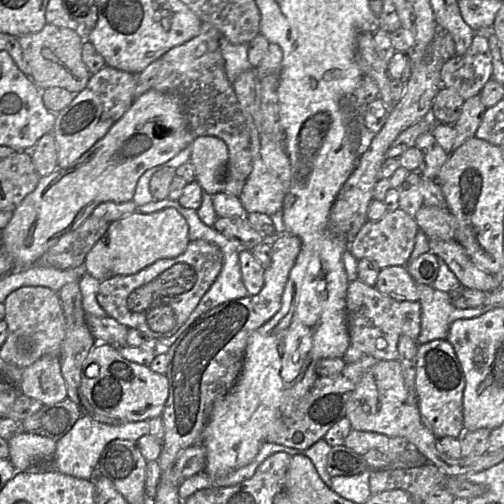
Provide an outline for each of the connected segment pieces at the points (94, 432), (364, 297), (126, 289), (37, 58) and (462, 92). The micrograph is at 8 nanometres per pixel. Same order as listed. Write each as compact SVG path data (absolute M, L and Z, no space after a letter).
M82 414L73 427L56 441L54 470L80 479L92 479L98 473L98 463L107 444L115 439L136 442L140 437L148 434L150 434L148 420L108 425Z
M356 279L350 281L346 291L346 322L350 345L377 360L398 360L398 340L407 335L413 340L421 329L421 305L418 301L395 300L376 287Z
M205 240L189 241L185 252L175 258L158 260L135 274L101 280L97 301L108 316L129 329L138 329L157 340L166 339L175 334L188 320L201 298L218 277L222 266L223 253L217 245Z
M47 23L40 32L21 36L18 40L24 60L30 68L30 78L39 89L60 87L78 94L86 88L91 73L82 59L82 33Z
M476 34L467 51L447 59L441 70L442 86L456 91L464 100L478 95L491 77L488 38Z

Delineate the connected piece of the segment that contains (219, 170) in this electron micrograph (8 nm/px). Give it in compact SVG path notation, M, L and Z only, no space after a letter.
M215 136L196 137L191 143L190 163L195 168L196 181L211 195L220 193L224 189L224 179L228 163L228 147L223 140Z

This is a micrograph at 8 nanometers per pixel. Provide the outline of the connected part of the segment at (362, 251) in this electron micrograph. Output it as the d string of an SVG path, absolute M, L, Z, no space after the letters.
M396 209L378 221L366 221L349 243L347 251L358 260L363 258L374 260L381 269L389 266L405 266L413 252L419 230L414 217L401 209Z

